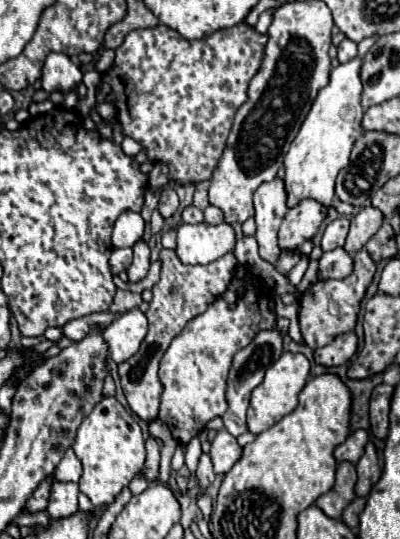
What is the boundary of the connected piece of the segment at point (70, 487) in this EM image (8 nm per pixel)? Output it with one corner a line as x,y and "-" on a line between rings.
53,479
51,497
49,497
49,507
47,507
49,515
51,515
53,519
59,519
59,517
69,517
69,515
73,515
75,511
79,511
77,495
79,495
77,483
73,483
73,481
61,483
61,481
55,481
55,479

